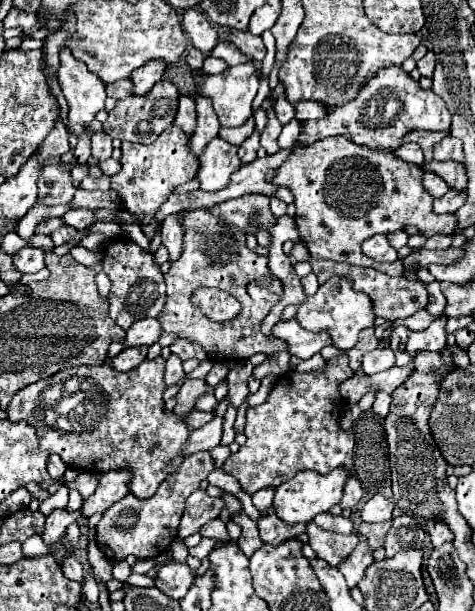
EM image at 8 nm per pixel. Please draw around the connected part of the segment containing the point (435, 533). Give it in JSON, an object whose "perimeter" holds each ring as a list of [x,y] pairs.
{"perimeter":[[[426,520],[426,526],[424,528],[430,534],[430,540],[432,540],[432,546],[434,548],[436,546],[442,546],[444,542],[454,540],[454,534],[450,532],[450,528],[444,522],[440,522],[440,520]]]}

